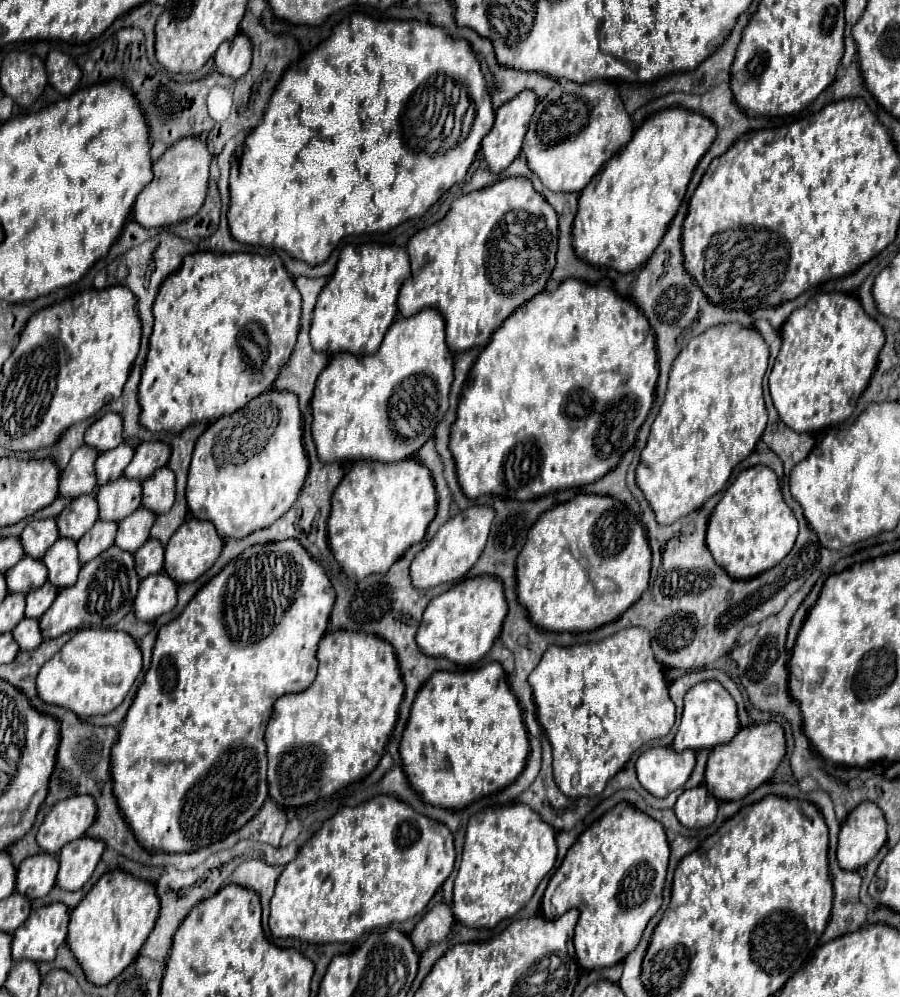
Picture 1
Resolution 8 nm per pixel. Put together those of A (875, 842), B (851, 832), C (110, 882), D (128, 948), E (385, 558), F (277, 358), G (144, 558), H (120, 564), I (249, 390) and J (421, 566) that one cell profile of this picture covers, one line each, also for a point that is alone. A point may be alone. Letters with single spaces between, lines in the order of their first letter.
A B
C D
E
F I
G
H
J

